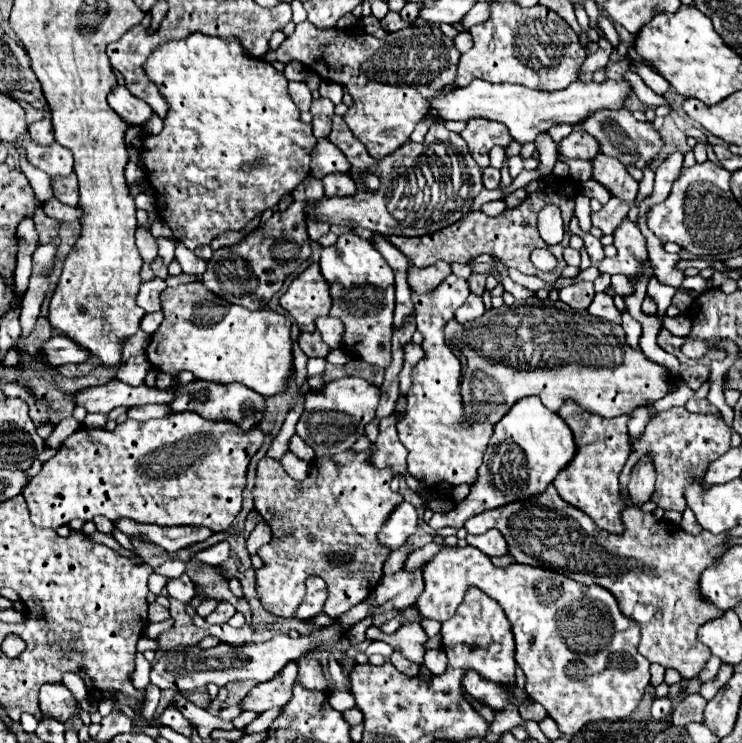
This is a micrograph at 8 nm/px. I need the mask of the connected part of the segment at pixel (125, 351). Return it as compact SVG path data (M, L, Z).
M138 330L134 336L130 336L130 338L126 338L124 340L124 348L122 348L122 362L126 362L130 356L136 356L136 354L144 354L144 350L146 350L146 346L148 346L148 340L150 340L150 336L146 334L146 332L142 332L142 330Z

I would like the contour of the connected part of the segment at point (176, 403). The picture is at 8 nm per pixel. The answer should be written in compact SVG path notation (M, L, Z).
M194 380L186 386L178 386L176 396L168 406L176 412L184 412L184 410L198 412L202 418L234 420L236 424L242 424L244 430L250 430L262 420L264 398L252 392L250 388L246 388L244 384L216 384L216 382L206 382L206 380Z

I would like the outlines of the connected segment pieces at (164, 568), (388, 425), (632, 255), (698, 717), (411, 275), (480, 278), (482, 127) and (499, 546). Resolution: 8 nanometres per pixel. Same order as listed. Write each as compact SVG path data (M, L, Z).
M166 560L164 564L156 568L156 572L166 578L176 578L184 572L184 568L186 568L186 564L182 560Z
M390 414L380 420L378 440L372 444L372 464L378 468L390 466L396 474L406 476L406 448L400 444L396 434L396 414Z
M624 218L624 222L614 230L614 246L618 248L616 258L605 257L599 266L600 273L610 276L624 274L632 278L636 292L644 298L646 282L654 276L654 270L646 254L646 240L632 220Z
M688 694L672 712L672 724L684 726L690 722L702 722L702 710L706 700L700 694Z
M436 262L428 268L416 268L410 266L408 268L408 284L414 292L430 292L432 288L436 288L436 284L440 284L440 280L444 280L450 274L450 264L448 262Z
M472 273L468 278L468 284L470 284L470 290L476 292L476 294L482 294L485 291L485 281L487 275Z
M470 118L466 122L466 128L460 132L460 136L466 140L468 150L480 168L486 168L490 164L492 146L496 146L496 144L508 146L512 142L508 128L504 128L504 124L492 122L488 118Z
M488 530L480 536L466 536L466 542L478 550L482 550L489 557L500 557L508 553L508 547L503 536L498 530Z

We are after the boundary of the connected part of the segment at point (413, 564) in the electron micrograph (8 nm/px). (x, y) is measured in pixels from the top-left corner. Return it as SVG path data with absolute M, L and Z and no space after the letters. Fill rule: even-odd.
M431 542L421 548L418 548L417 551L414 551L410 554L409 558L406 560L404 567L407 570L412 570L418 566L423 565L428 562L436 553L438 553L444 546L442 544L436 544Z

